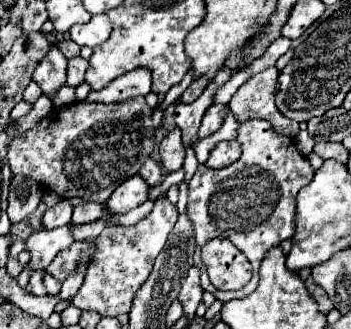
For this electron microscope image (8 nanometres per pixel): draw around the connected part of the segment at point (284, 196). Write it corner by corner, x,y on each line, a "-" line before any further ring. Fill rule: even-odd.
264,120
240,122
236,140
242,146
242,156
240,160
236,160
236,164
230,164
222,170
212,170
200,164
188,186
186,214
192,220
196,238
194,266
198,266
202,272
202,288
206,292
212,292
222,302
244,298
258,286
258,268
264,254
274,246
280,246
282,240
288,240
294,234
292,226
296,212
296,194
314,176
310,162
296,150
294,140
288,136
280,136
-
212,238
228,238
250,260
254,276
242,290
220,292
208,282
206,270
200,262
200,246

